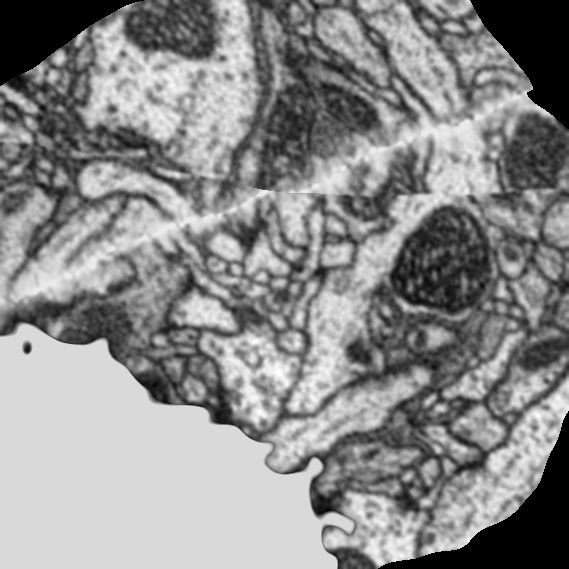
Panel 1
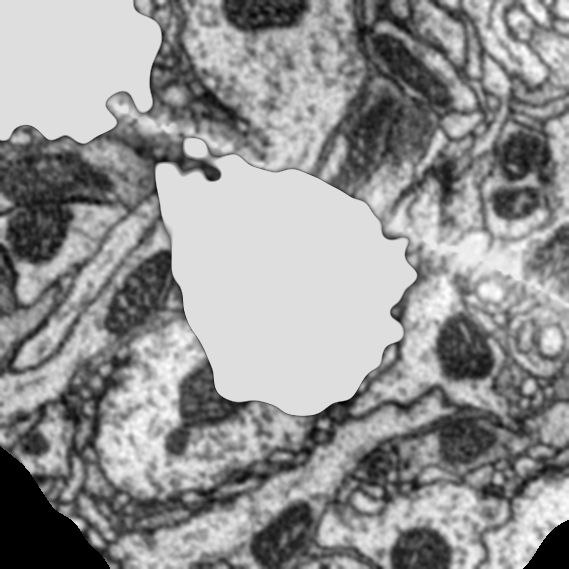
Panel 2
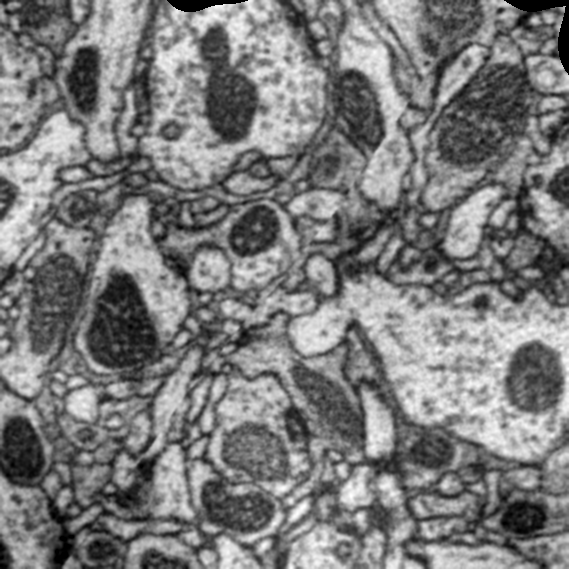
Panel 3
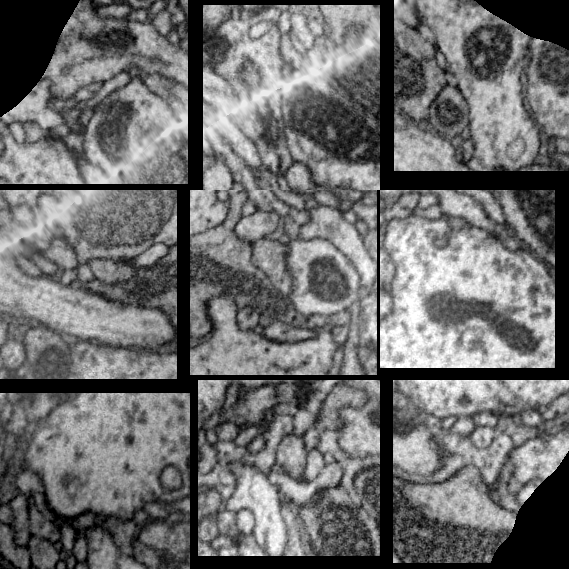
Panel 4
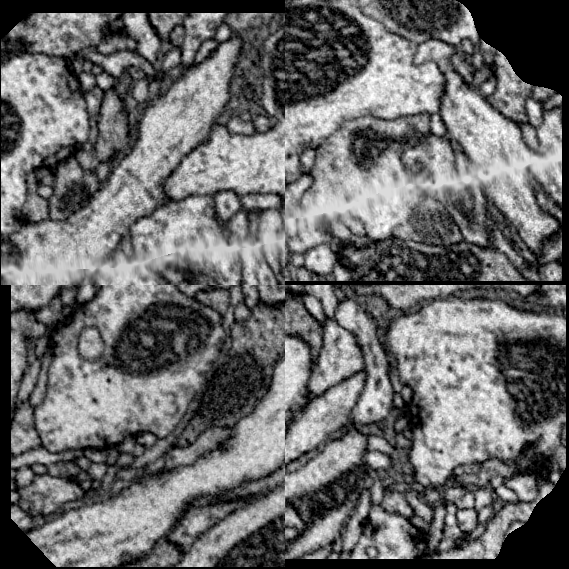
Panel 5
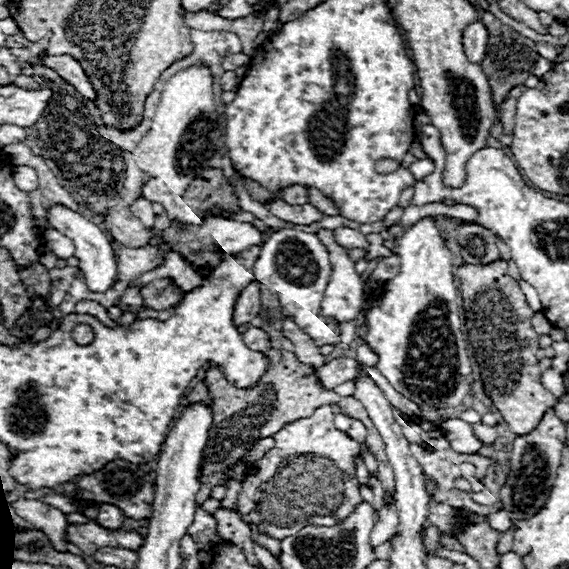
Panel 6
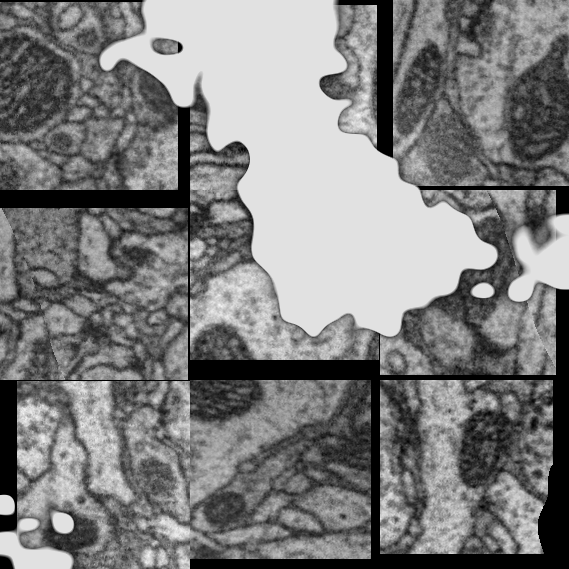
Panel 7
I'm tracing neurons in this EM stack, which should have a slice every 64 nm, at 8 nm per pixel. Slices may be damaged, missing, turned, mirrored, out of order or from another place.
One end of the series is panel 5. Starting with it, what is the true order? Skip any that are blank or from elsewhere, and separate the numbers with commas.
5, 1, 7, 2, 3, 6, 4

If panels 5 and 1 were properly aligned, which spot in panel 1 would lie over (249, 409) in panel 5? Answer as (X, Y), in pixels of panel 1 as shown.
(75, 321)

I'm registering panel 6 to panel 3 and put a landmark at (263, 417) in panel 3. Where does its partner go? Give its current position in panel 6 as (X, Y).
(298, 454)

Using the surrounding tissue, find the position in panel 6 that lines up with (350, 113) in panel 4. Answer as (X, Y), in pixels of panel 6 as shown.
(451, 342)

